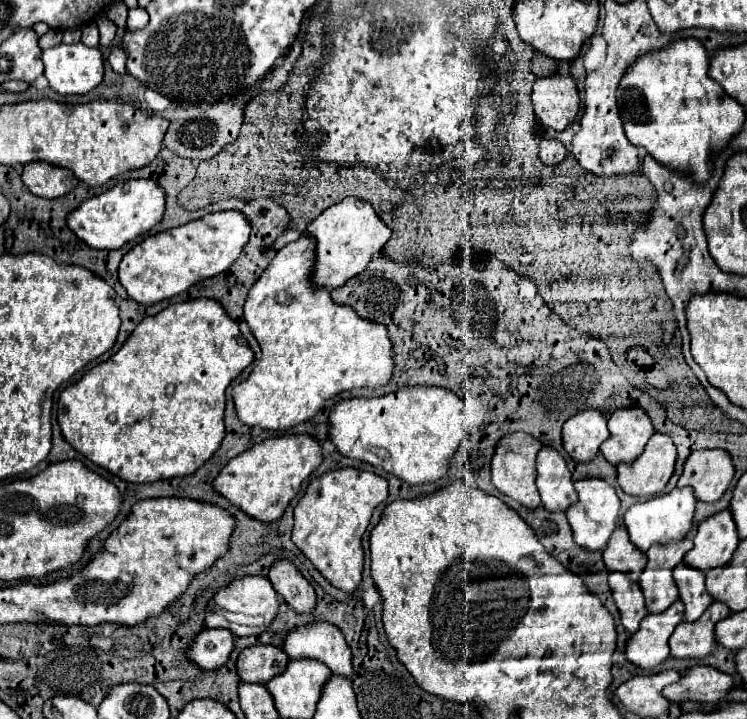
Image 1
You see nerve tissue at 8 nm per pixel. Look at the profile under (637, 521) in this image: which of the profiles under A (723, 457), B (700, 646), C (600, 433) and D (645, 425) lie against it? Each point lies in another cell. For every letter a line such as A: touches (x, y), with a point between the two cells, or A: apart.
A: touches (691, 487)
B: apart
C: apart
D: apart

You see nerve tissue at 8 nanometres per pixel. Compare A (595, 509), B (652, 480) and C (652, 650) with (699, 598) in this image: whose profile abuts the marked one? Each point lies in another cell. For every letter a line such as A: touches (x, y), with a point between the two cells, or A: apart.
A: apart
B: apart
C: touches (684, 607)

